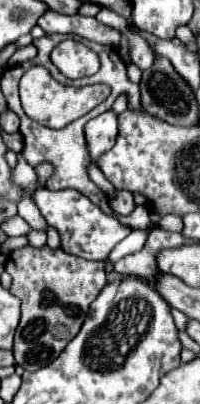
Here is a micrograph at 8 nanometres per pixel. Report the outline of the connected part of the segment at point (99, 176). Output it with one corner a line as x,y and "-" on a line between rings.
89,164
89,166
87,166
87,174
89,174
89,178
91,178
91,180
93,180
93,182
95,182
95,184
97,184
97,186
99,186
99,188
109,196
109,198
113,198
115,188
113,188
105,178
103,178
103,172
101,172
95,164

